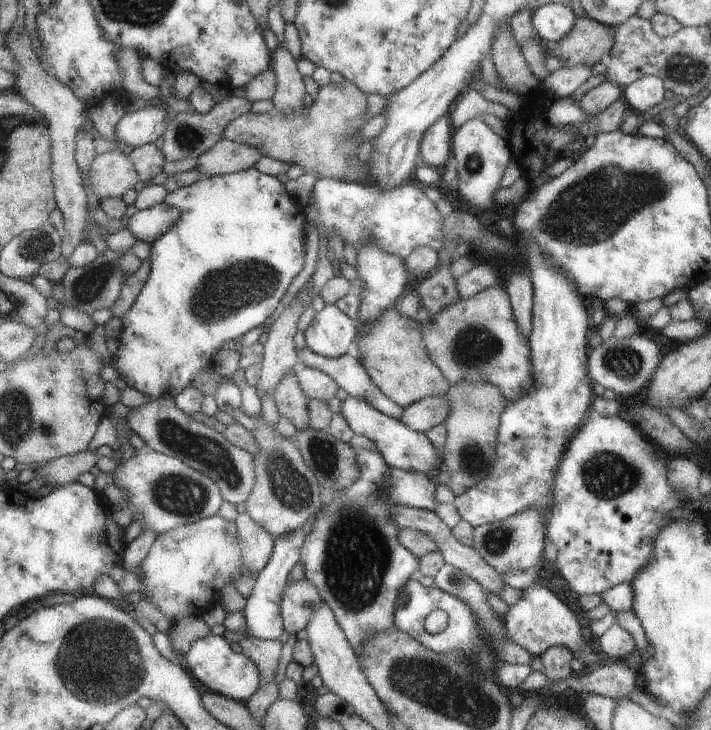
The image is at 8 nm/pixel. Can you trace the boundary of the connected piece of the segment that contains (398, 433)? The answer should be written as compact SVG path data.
M349 395L342 402L342 412L348 419L350 426L358 435L370 437L379 444L380 454L383 456L383 459L387 461L388 467L401 468L405 471L418 471L424 473L427 477L430 477L431 481L437 482L438 470L440 469L440 466L442 466L442 454L440 454L440 449L437 449L435 445L427 439L426 434L408 428L407 425L403 425L400 420L396 420L395 418L381 413L375 406L372 406L371 402L369 403L367 400L355 397L354 395Z

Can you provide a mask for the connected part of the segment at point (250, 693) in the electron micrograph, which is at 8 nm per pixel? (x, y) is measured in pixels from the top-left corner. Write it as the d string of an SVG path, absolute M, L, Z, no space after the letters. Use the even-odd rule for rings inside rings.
M208 635L196 641L185 656L188 666L195 676L210 691L232 697L234 700L248 702L262 686L259 664L246 653L234 652L232 643L223 635Z

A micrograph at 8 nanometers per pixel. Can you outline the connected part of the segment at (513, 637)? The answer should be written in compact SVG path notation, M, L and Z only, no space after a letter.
M538 582L525 588L522 592L522 598L509 606L503 623L508 638L518 646L525 648L533 656L540 657L549 648L561 646L569 648L573 658L582 660L585 664L584 672L600 665L598 654L585 644L582 628L576 614L570 610L566 603L556 597L556 594L547 587L538 585Z

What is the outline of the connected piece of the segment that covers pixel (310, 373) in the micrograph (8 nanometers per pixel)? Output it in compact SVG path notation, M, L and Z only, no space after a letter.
M302 367L297 375L304 392L312 399L332 400L341 387L335 378L320 369Z

